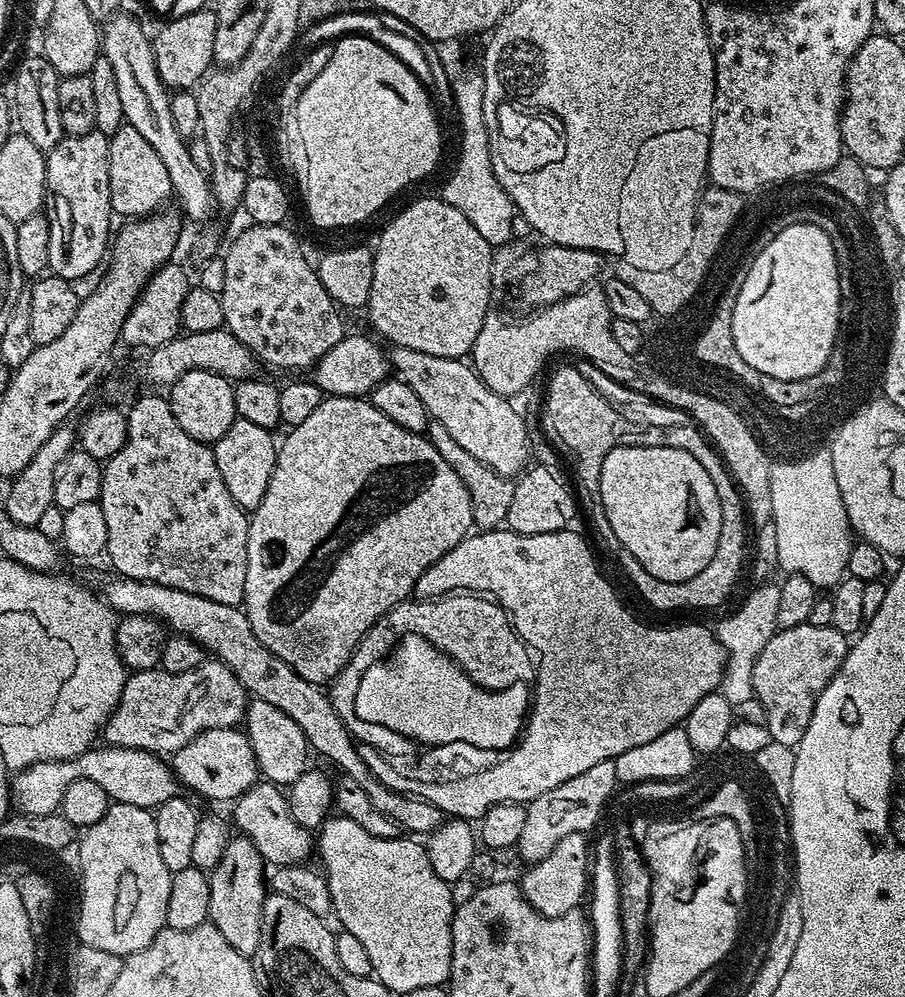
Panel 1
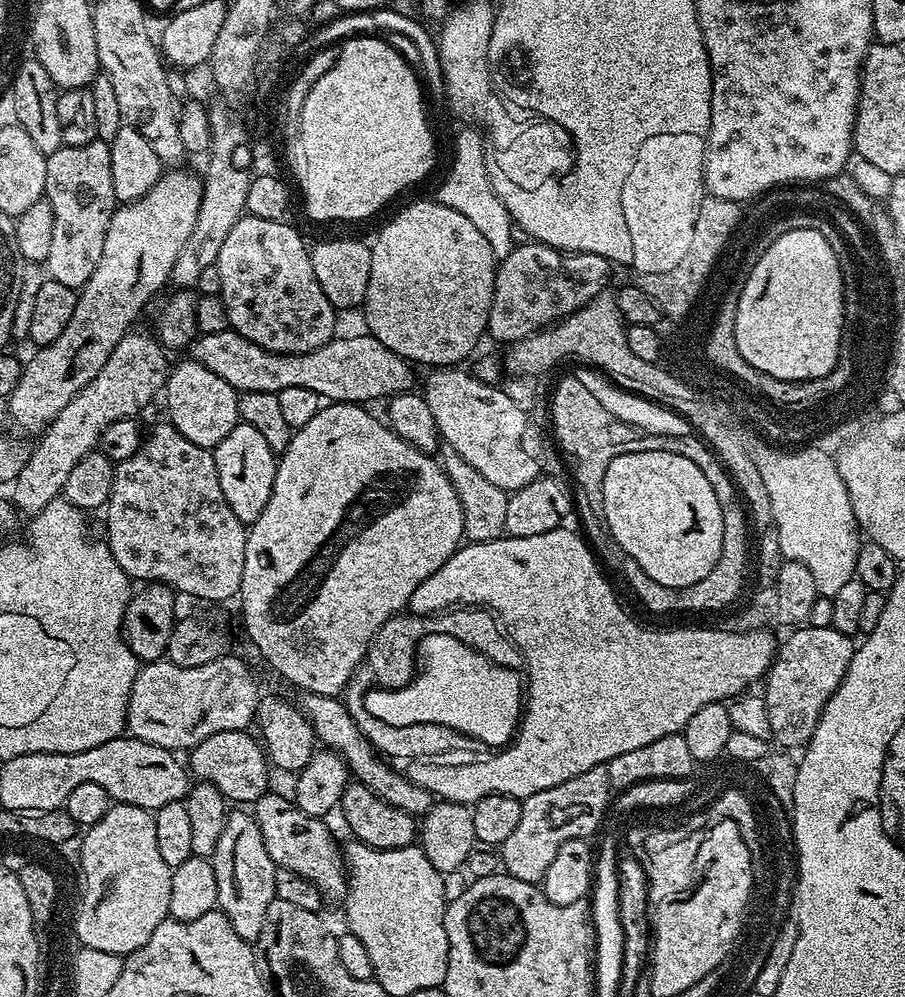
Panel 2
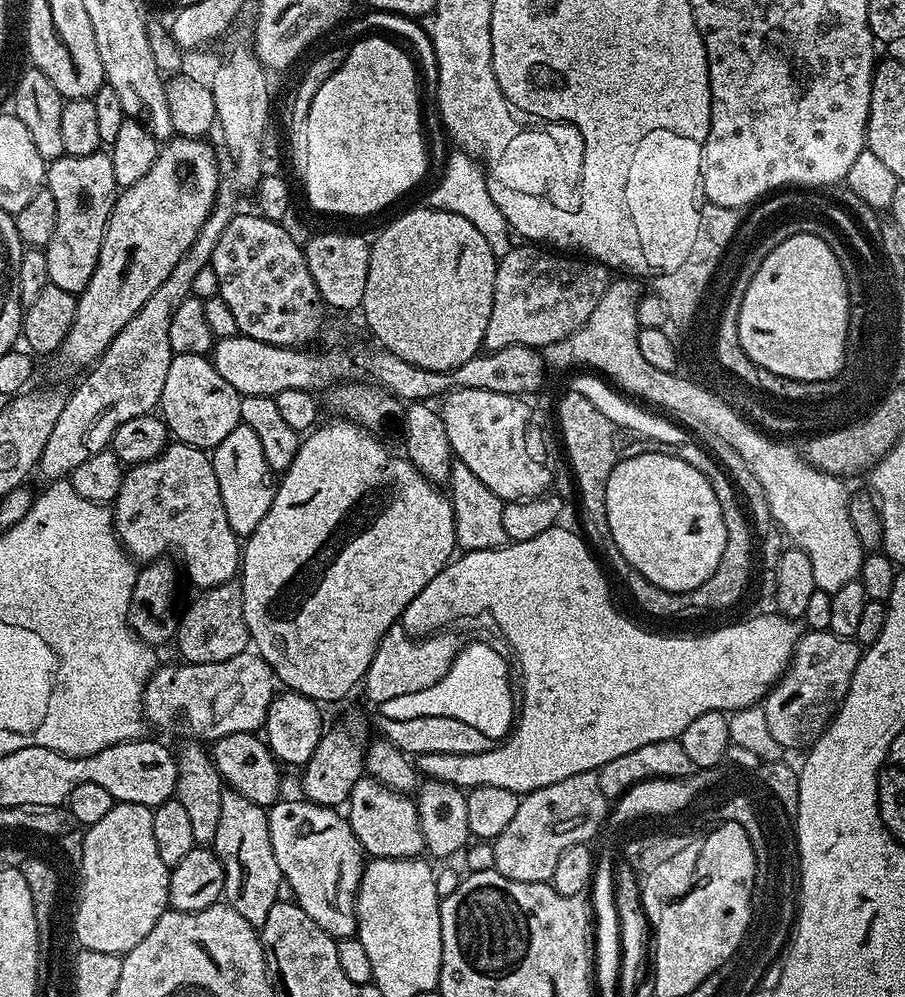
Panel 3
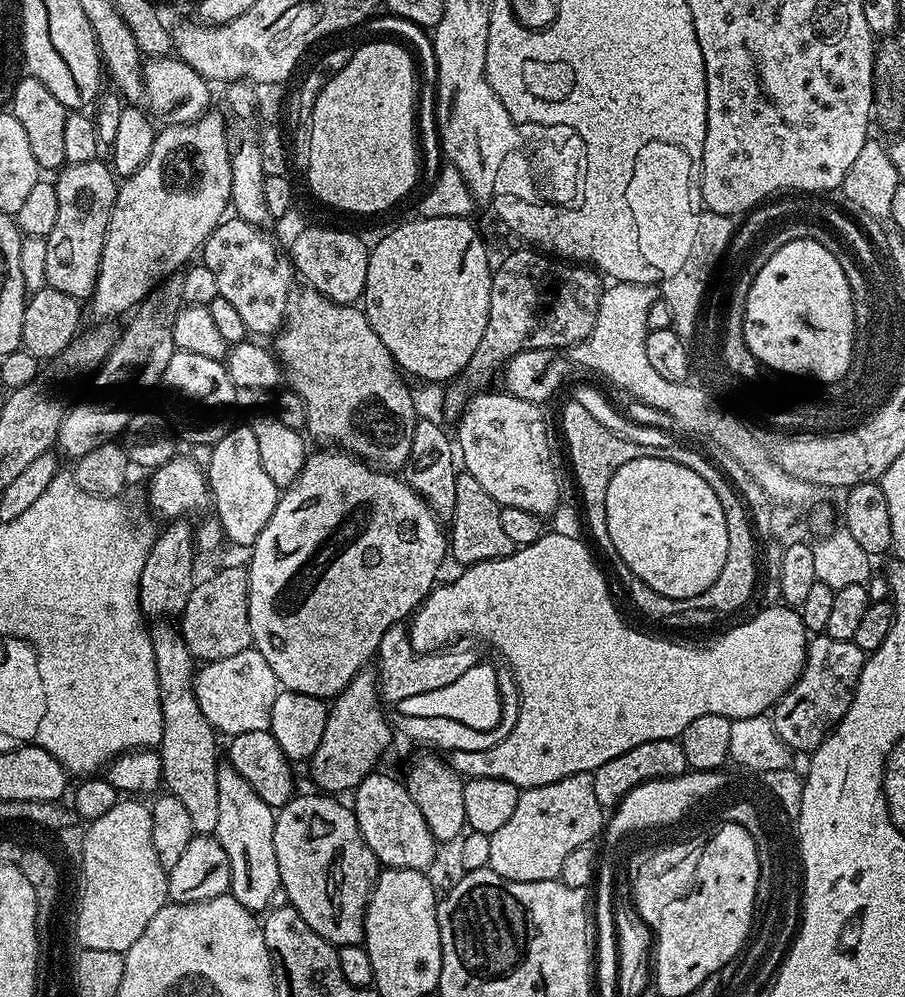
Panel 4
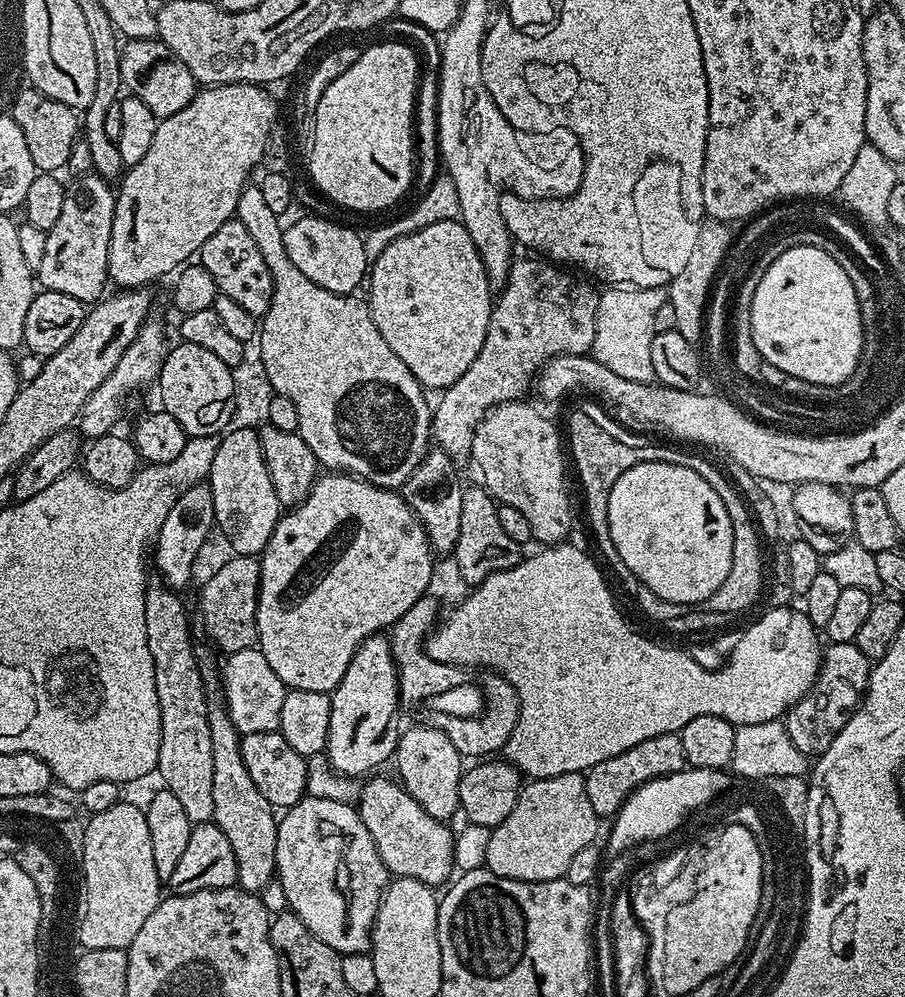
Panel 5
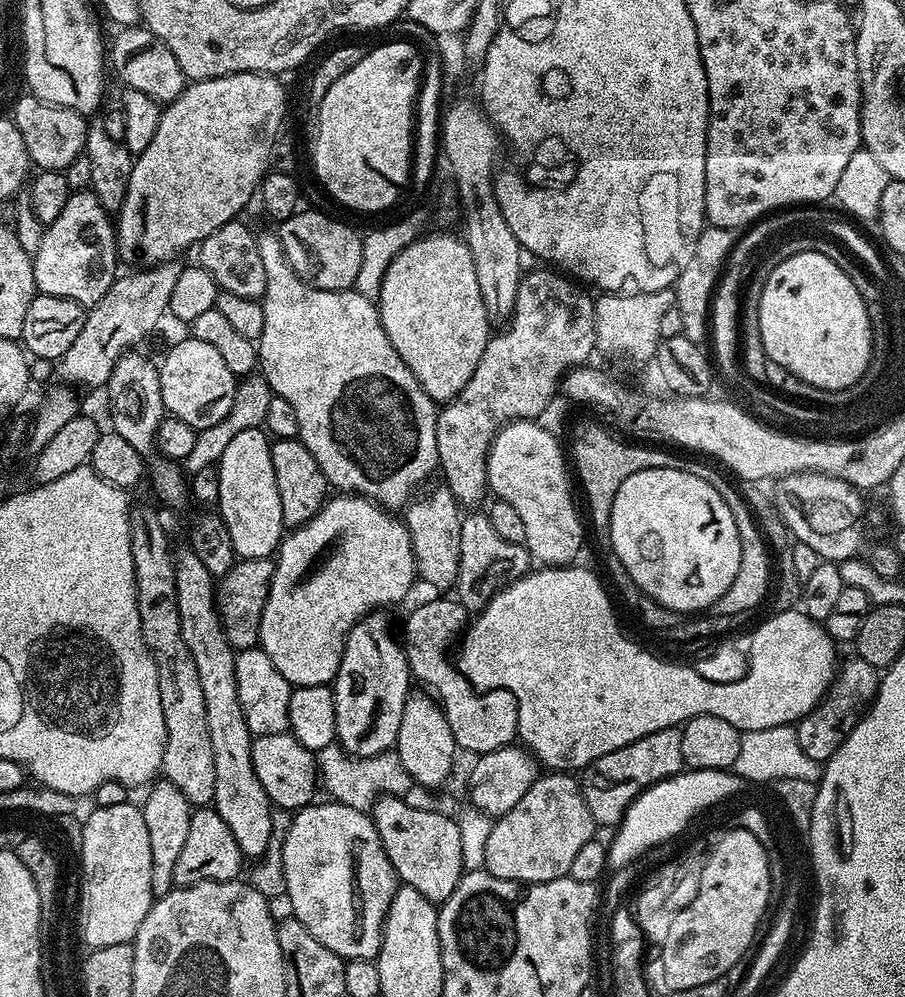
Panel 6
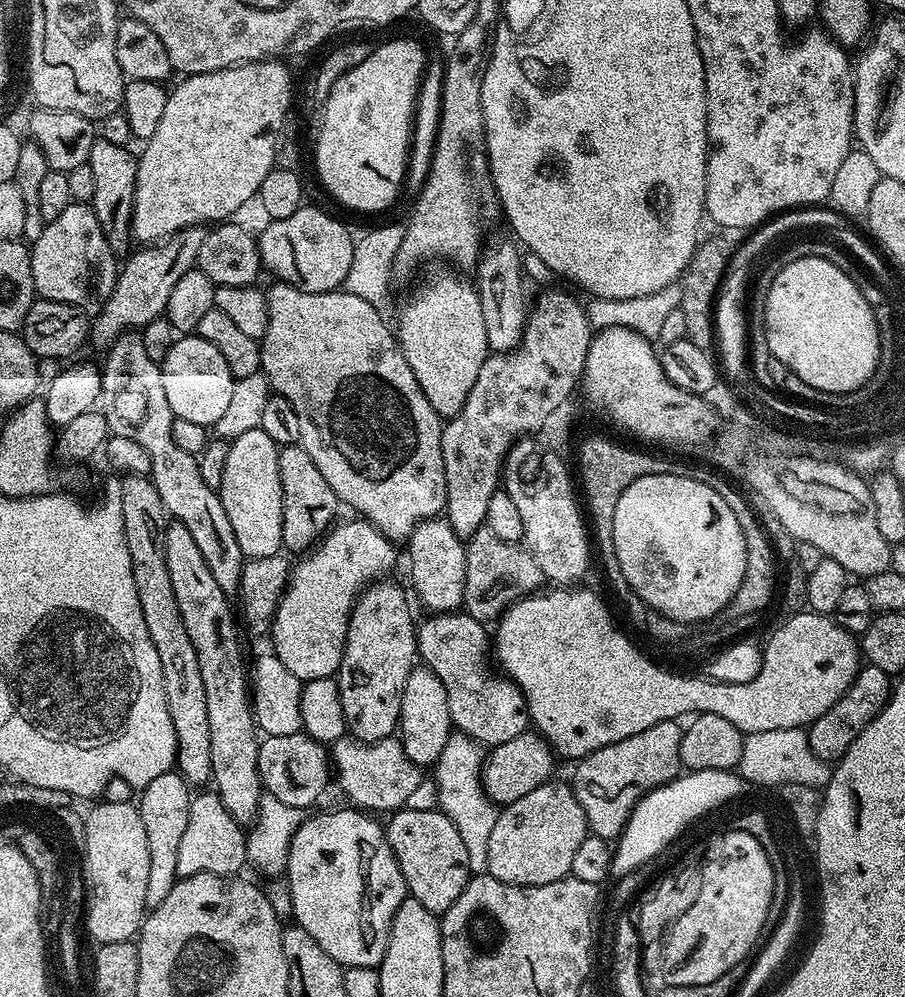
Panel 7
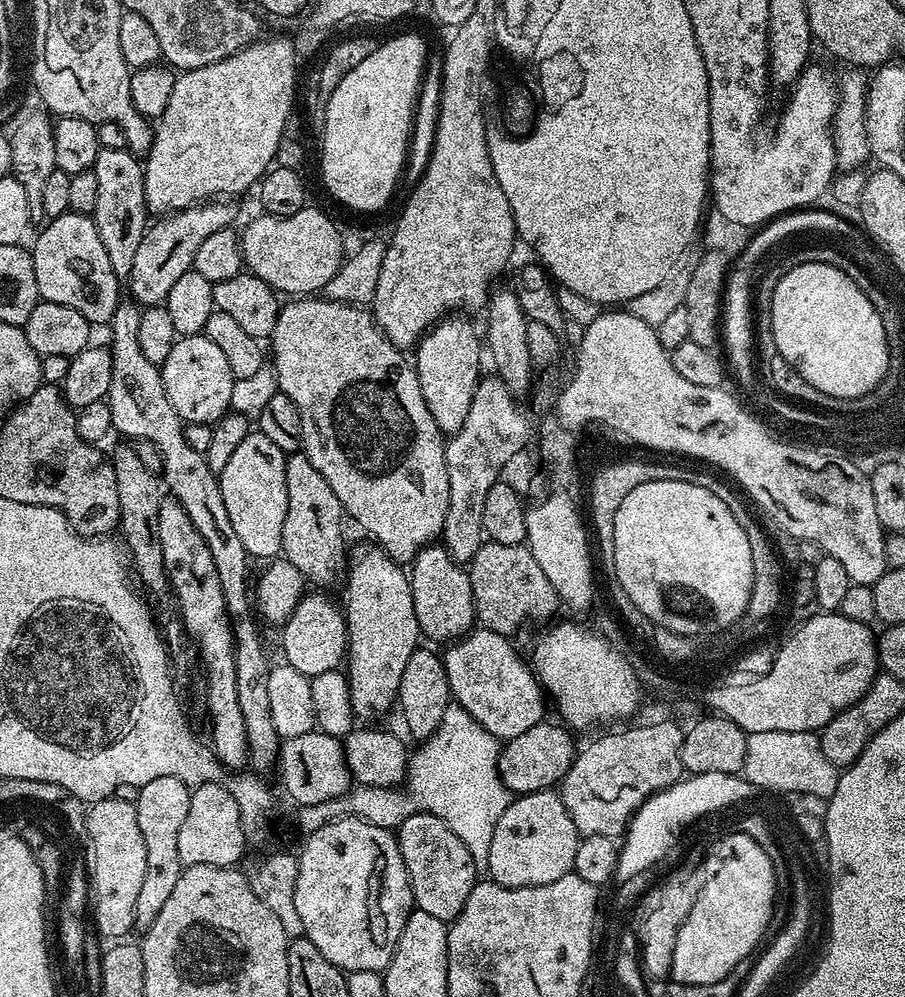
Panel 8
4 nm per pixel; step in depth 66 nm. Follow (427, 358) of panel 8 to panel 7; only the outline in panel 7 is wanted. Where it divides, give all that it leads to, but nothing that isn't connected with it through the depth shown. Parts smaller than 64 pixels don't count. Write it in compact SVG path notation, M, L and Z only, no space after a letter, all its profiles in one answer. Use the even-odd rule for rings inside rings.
M455 271L440 272L420 285L412 297L400 308L400 317L394 320L396 340L400 343L406 362L410 362L410 370L414 370L414 378L418 378L418 386L422 386L422 394L426 394L426 402L434 406L441 418L451 418L466 406L466 397L470 394L474 382L478 379L478 370L486 362L490 354L486 338L486 321L482 318L482 302L475 287L468 284Z

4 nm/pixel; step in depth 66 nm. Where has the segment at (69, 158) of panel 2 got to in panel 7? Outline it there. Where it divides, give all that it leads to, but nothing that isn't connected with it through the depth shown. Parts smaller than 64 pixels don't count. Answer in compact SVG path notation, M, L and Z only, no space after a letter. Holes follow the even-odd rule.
M73 202L66 206L59 218L45 225L42 236L30 244L30 251L39 299L66 302L85 314L95 314L110 298L118 275L118 256L87 203Z

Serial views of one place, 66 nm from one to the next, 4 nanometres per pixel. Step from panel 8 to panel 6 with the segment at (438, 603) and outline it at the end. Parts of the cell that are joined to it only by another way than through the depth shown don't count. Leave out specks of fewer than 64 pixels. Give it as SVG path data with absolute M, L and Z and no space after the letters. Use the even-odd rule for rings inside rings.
M447 486L432 488L425 496L419 496L407 505L402 516L408 525L412 547L416 549L416 571L421 581L425 580L436 588L451 589L456 582L460 561L462 506Z

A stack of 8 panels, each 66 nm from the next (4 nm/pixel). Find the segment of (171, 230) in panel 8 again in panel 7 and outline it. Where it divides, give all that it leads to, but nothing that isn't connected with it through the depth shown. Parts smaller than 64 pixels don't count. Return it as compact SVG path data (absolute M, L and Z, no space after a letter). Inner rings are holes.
M200 226L183 228L167 240L141 247L141 252L134 253L125 264L123 261L110 298L91 321L91 343L96 343L101 350L107 350L124 332L143 329L152 320L163 317L178 278L182 278L186 270L197 267L196 259L205 233L205 229Z

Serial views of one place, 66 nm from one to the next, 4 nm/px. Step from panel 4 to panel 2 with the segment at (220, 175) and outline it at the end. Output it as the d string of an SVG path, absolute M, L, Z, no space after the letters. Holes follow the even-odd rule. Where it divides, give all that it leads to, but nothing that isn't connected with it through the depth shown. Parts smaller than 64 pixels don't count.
M168 170L161 175L160 180L154 187L145 194L140 200L130 200L121 203L117 207L116 213L110 218L110 226L106 230L106 242L102 242L102 258L98 262L98 266L94 266L94 274L90 274L90 278L85 282L83 288L79 289L76 305L74 306L74 314L70 314L70 322L66 322L66 330L62 330L62 334L58 334L58 338L54 342L45 344L35 349L29 360L23 365L21 380L6 400L8 412L12 415L12 420L24 432L33 432L39 434L48 427L48 423L55 416L60 415L60 411L66 406L66 402L70 402L70 398L74 398L82 389L90 382L90 378L94 378L94 374L98 374L98 370L102 370L102 366L106 366L106 362L110 358L110 354L114 354L114 346L118 346L118 342L122 342L124 333L133 327L132 324L140 316L140 311L155 298L160 292L160 287L166 285L172 279L172 267L174 262L178 262L178 254L182 251L182 246L186 246L186 238L190 238L190 234L194 230L194 222L198 222L198 210L204 201L204 181L199 175L192 172L176 172L180 170Z

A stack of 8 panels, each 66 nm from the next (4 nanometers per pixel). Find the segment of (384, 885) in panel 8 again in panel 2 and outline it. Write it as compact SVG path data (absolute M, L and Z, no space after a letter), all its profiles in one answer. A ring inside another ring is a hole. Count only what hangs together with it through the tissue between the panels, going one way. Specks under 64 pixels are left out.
M269 790L254 805L254 815L258 828L262 830L262 840L277 869L293 872L304 880L309 880L328 900L343 901L348 892L348 878L344 853L341 845L336 845L330 829L319 816L306 814L296 807L291 799L279 796L276 790Z

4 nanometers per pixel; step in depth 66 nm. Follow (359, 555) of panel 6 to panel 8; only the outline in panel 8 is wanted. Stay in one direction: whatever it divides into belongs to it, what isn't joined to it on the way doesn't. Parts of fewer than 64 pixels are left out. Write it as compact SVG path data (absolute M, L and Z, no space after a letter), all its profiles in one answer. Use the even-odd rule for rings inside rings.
M306 594L298 602L298 606L287 622L282 626L284 632L280 636L280 644L284 647L283 659L294 670L309 678L318 674L326 674L326 670L337 670L341 667L348 651L348 625L344 622L341 605L327 600L327 595Z

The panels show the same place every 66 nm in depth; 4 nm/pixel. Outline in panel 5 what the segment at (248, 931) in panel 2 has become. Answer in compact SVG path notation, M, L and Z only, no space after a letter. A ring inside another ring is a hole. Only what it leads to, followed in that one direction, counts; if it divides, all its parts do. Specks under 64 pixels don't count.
M212 706L210 718L210 742L214 746L214 814L212 820L226 834L234 850L234 862L238 866L236 884L245 892L260 893L276 876L276 826L277 813L272 804L262 798L262 790L254 786L246 762L242 762L241 734L230 722L228 709Z

